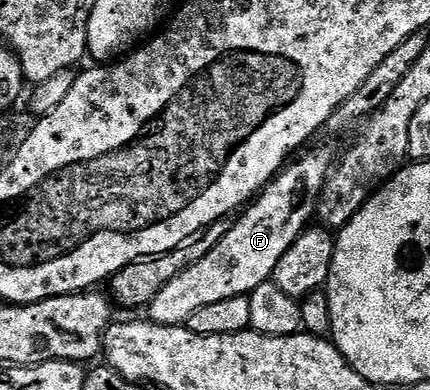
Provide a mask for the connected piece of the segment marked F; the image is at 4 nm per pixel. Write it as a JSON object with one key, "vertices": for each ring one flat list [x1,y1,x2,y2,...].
{"vertices":[[312,151,303,155,289,162,243,208,239,216,241,219,233,222,230,233,226,233,226,237,222,237,222,241,218,241,218,245,214,245,214,249,198,261,198,265,190,265,190,269,178,273,178,277,174,277,174,281,170,281,170,285,154,297,150,305,151,322,167,327,187,324,191,315,198,313,198,309,205,305,226,301,226,297,249,296,258,286,271,280,278,261,282,261,282,253,286,253,286,249,290,249,290,245,294,245,297,237,313,222,320,191,334,163,334,155,332,159,328,151]]}

